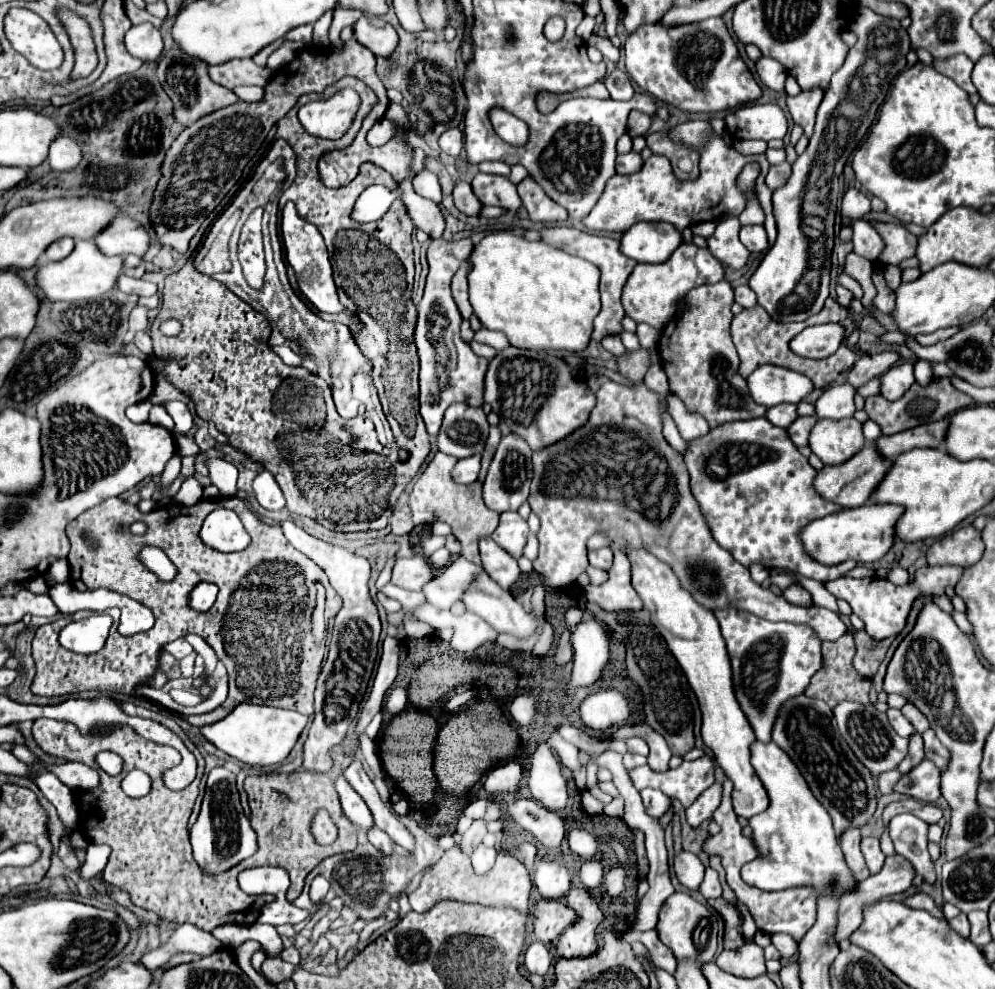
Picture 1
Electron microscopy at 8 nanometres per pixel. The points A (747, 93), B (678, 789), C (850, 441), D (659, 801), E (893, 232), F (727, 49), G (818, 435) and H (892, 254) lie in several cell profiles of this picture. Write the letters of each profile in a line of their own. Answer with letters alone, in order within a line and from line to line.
A F
B
C G
D
E H

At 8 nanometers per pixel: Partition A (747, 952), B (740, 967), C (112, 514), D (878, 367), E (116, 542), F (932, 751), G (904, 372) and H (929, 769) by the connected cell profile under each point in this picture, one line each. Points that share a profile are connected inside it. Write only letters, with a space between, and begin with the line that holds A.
A B
C E
D
F
G
H

